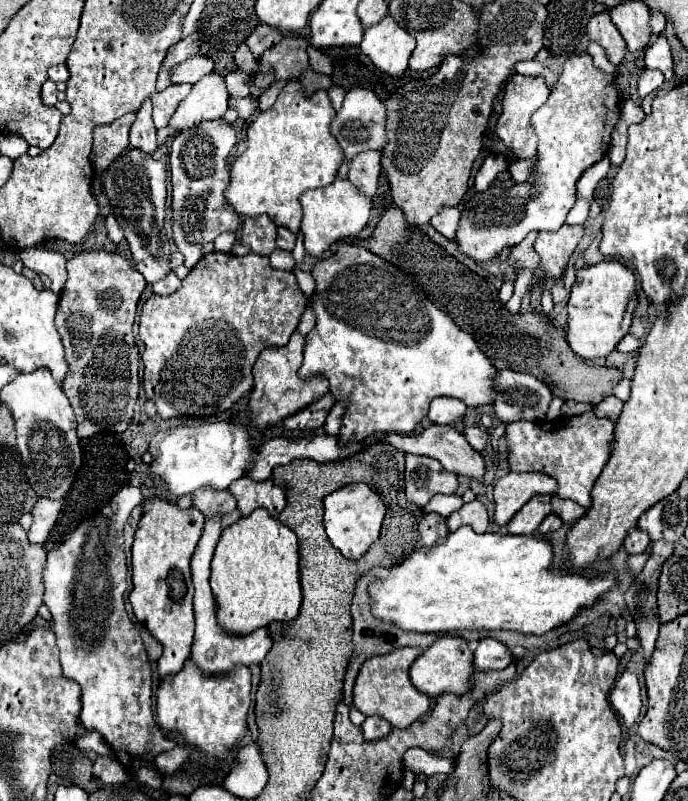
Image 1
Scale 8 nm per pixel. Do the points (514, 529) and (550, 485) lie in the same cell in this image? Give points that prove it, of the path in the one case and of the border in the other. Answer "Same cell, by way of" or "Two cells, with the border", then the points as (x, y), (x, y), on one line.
Two cells, with the border (502, 528), (508, 525), (509, 521), (512, 521), (512, 518), (515, 516), (515, 513), (524, 508), (530, 500), (533, 500), (533, 497), (552, 496)

